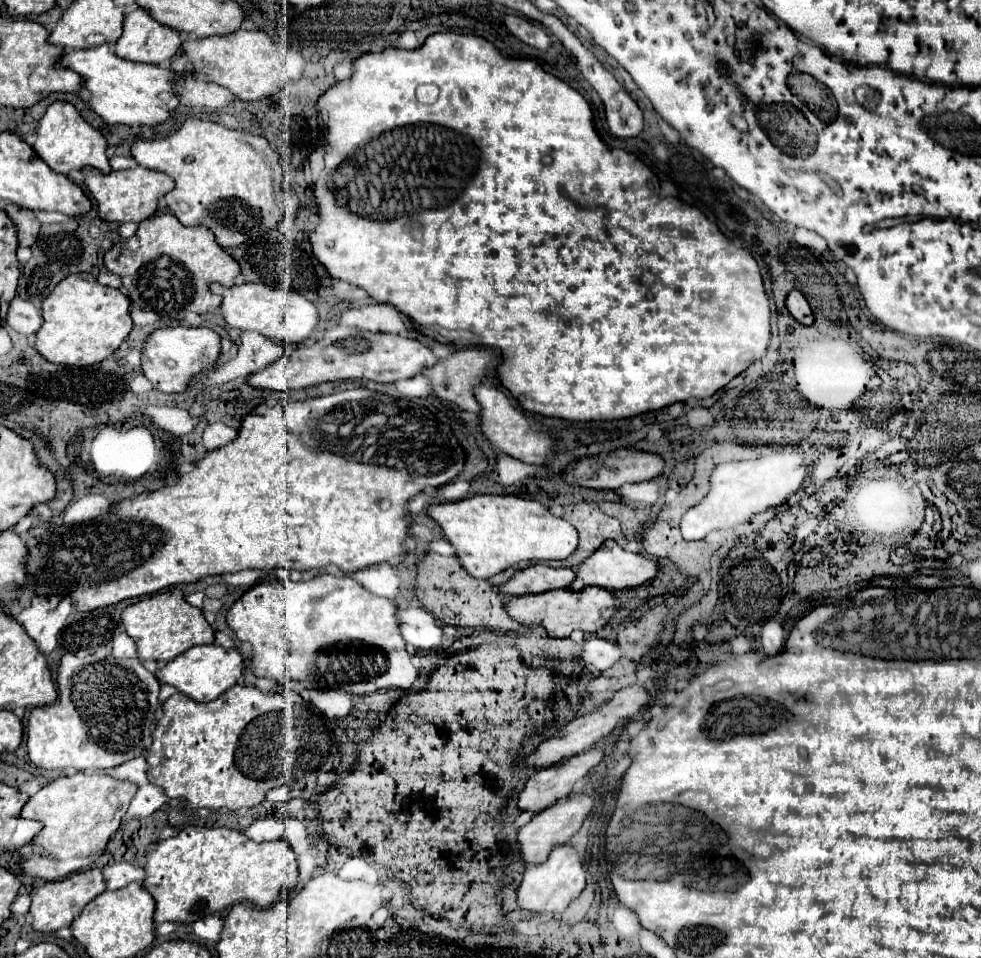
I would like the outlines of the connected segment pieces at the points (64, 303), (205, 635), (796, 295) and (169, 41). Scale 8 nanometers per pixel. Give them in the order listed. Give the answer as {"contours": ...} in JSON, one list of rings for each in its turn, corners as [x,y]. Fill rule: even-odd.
{"contours":[[[[70,274],[42,304],[44,324],[36,334],[38,352],[56,364],[90,366],[108,358],[132,330],[130,298],[116,288],[102,286],[92,274]]],[[[170,588],[166,592],[158,592],[146,600],[138,600],[130,604],[122,612],[122,622],[126,626],[126,632],[134,638],[138,646],[140,660],[170,662],[192,646],[214,642],[214,630],[206,622],[202,610],[196,606],[190,606],[184,600],[184,594],[180,588]],[[156,656],[172,656],[172,658],[156,658]]],[[[792,290],[788,294],[788,300],[786,300],[786,308],[788,312],[804,326],[812,326],[814,324],[814,314],[810,310],[810,304],[806,302],[806,298],[798,292],[798,290]]],[[[144,8],[126,14],[122,36],[116,42],[116,54],[146,64],[168,62],[180,48],[180,32],[156,22]]]]}

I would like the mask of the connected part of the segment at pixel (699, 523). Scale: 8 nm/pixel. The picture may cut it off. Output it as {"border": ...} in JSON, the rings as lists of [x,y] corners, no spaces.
{"border":[[[784,446],[772,448],[768,454],[756,460],[726,462],[716,466],[710,476],[708,496],[682,516],[680,530],[684,540],[704,540],[704,536],[712,530],[742,524],[758,512],[786,504],[798,492],[806,474],[808,474],[808,464],[804,456]]]}

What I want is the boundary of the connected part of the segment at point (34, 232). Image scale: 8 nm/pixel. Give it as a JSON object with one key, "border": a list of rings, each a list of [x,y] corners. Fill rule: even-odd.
{"border":[[[10,204],[6,208],[6,214],[12,218],[12,222],[18,228],[18,242],[20,242],[20,246],[30,248],[38,240],[38,234],[40,234],[40,222],[34,216],[34,212]]]}

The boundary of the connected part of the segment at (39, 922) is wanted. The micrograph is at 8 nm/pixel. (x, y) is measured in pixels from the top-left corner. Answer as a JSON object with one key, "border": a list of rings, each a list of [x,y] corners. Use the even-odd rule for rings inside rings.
{"border":[[[86,868],[80,870],[64,880],[54,880],[54,882],[46,882],[44,886],[38,886],[30,892],[32,898],[32,906],[30,906],[30,914],[32,914],[32,926],[38,932],[56,932],[64,926],[70,926],[74,922],[74,918],[82,912],[82,908],[94,900],[98,894],[102,894],[106,890],[106,880],[102,878],[102,872],[98,868]]]}

